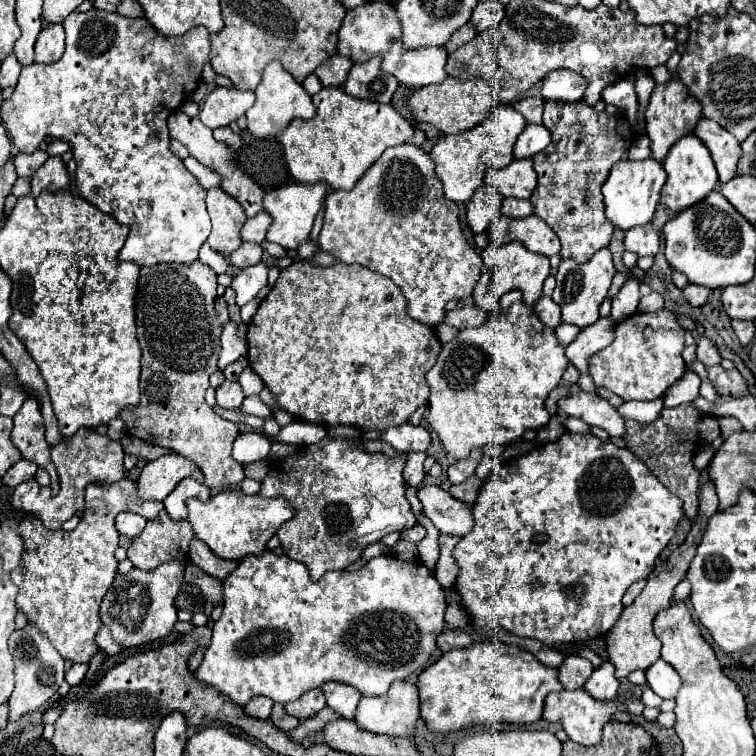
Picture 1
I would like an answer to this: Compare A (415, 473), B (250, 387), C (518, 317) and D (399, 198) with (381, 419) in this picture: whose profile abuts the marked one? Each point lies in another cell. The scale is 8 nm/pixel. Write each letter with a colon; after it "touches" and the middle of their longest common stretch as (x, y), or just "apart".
A: apart
B: touches (257, 374)
C: touches (427, 372)
D: touches (396, 285)

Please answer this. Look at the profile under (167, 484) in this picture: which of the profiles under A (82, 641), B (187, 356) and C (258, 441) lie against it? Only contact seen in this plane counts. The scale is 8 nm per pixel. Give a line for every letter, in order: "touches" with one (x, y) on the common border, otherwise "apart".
A: touches (145, 499)
B: touches (192, 461)
C: apart

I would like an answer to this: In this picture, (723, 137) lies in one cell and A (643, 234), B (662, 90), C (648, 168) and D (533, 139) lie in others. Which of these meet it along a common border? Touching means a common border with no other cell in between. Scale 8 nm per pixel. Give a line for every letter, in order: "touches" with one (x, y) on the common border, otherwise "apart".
A: apart
B: touches (696, 124)
C: apart
D: apart

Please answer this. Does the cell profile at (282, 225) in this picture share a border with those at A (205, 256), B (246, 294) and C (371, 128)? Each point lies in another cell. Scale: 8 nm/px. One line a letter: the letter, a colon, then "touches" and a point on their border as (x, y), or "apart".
A: apart
B: apart
C: touches (313, 183)

